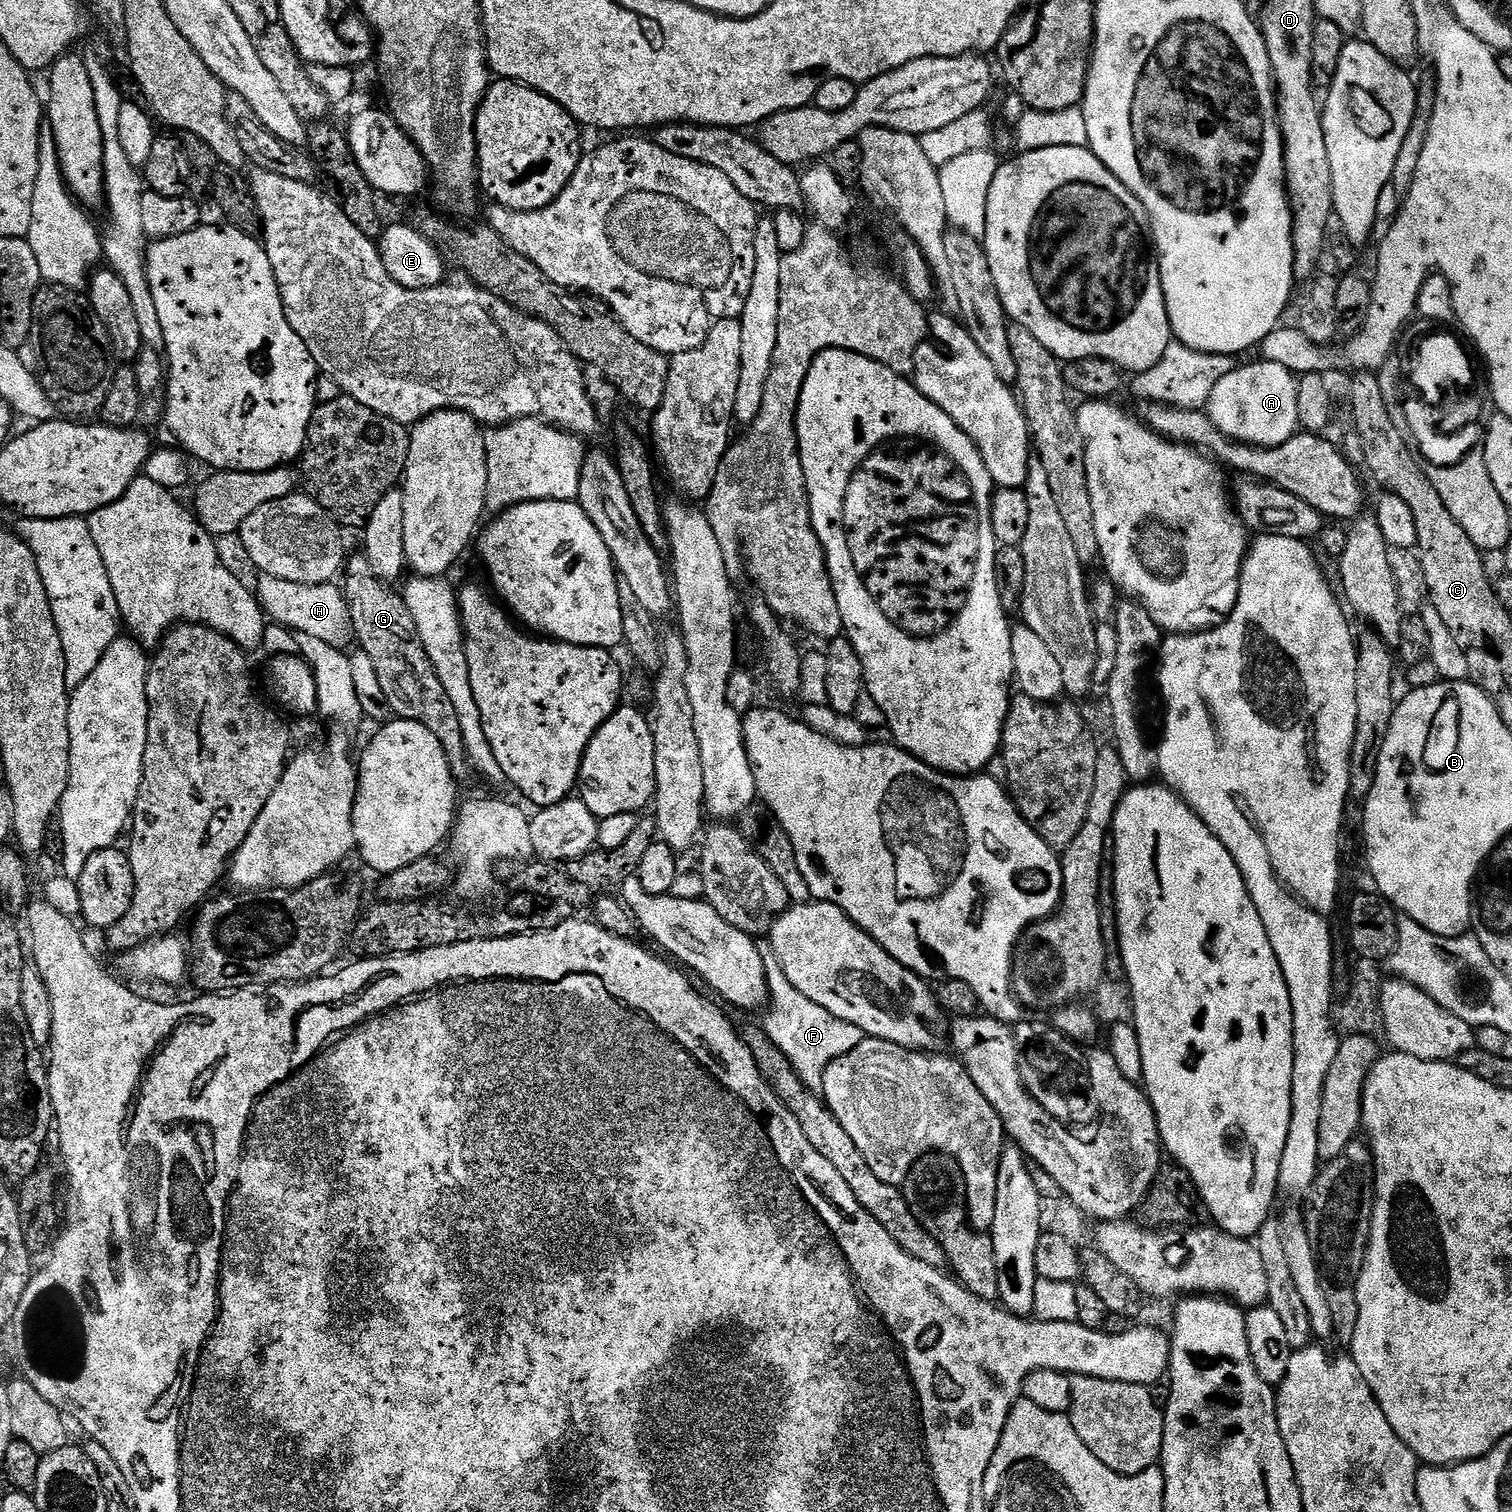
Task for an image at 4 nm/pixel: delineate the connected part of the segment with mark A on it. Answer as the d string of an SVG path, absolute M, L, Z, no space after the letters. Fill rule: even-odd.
M1261 359L1260 364L1244 364L1233 367L1226 378L1218 378L1214 390L1210 390L1207 414L1218 426L1224 436L1237 440L1243 444L1250 444L1253 448L1276 448L1286 442L1291 436L1297 435L1300 423L1298 422L1298 390L1297 377L1286 366L1278 366L1274 362Z

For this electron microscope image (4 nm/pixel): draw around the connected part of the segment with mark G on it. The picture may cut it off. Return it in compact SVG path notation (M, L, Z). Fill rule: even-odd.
M363 554L347 557L343 580L342 591L347 597L352 631L355 639L360 639L358 648L365 652L367 663L372 663L376 684L392 711L391 715L397 720L409 720L426 726L426 730L438 738L442 750L446 750L452 775L463 778L470 772L470 765L464 746L462 722L458 722L458 713L446 695L442 682L438 682L434 674L434 666L422 646L420 635L416 633L414 618L410 618L406 610L403 595L397 589L395 592L391 583L380 580L372 573L370 562Z

